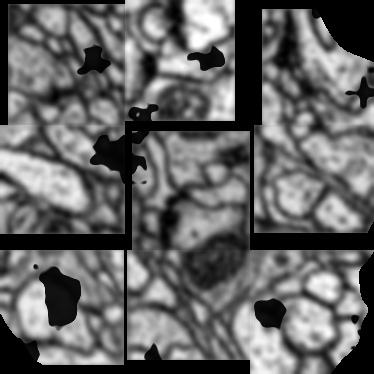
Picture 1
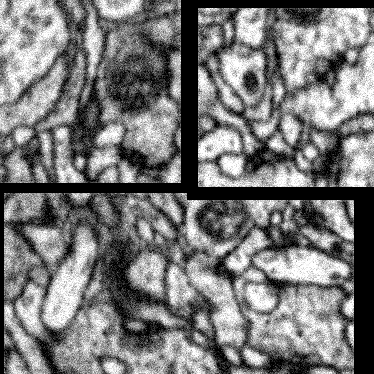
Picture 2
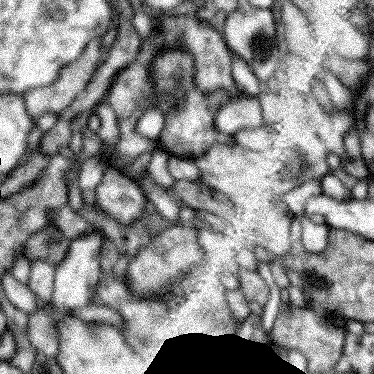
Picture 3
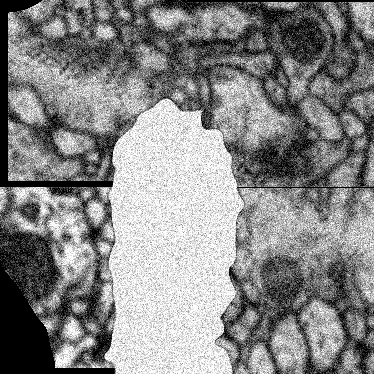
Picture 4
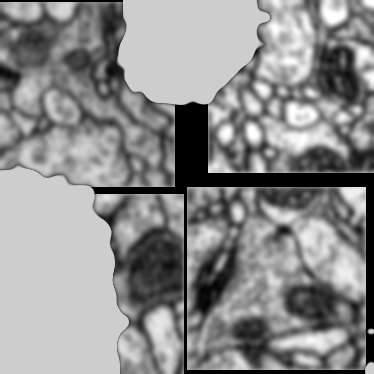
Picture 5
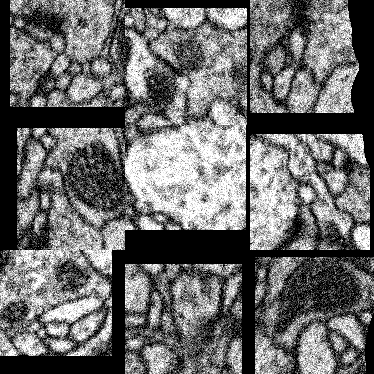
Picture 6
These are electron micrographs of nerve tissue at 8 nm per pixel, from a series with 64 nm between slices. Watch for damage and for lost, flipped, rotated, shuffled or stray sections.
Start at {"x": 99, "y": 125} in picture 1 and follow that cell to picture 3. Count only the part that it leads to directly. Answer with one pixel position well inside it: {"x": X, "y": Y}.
{"x": 172, "y": 250}

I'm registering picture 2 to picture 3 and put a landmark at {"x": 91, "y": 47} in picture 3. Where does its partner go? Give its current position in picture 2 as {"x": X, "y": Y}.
{"x": 54, "y": 68}

